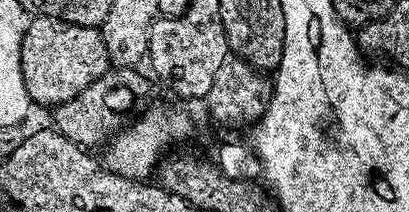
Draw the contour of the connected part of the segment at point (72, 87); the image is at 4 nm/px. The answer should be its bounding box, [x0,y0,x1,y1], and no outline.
[21,16,110,106]

